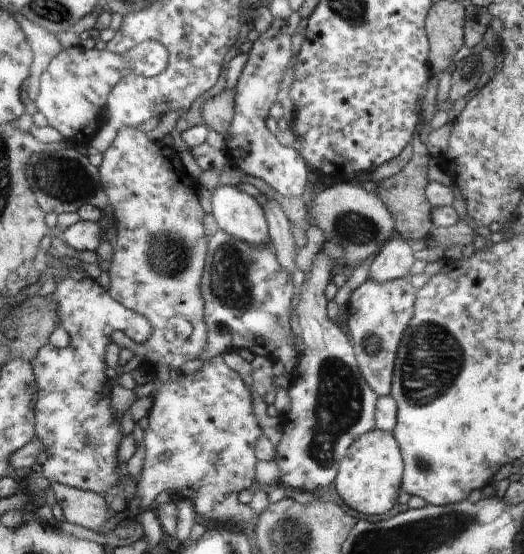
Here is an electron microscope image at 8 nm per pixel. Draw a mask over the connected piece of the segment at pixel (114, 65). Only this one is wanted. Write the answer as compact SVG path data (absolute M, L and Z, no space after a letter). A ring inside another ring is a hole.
M144 41L122 51L85 50L83 46L64 49L43 74L37 107L51 127L75 147L92 149L92 143L107 122L107 104L114 89L130 75L153 77L168 64L167 50L154 41Z

